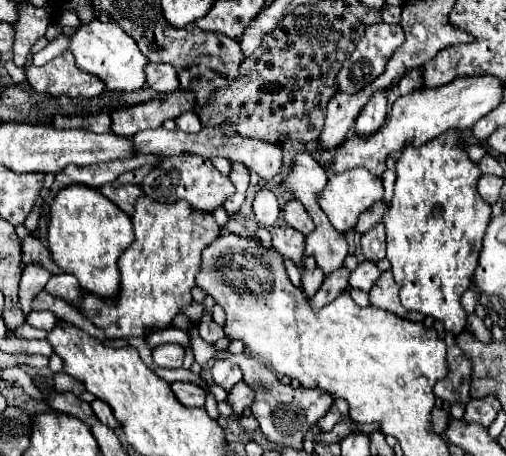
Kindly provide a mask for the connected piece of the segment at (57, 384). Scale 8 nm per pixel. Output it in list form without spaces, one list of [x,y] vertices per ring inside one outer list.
[[[56,373],[54,379],[52,379],[52,385],[54,385],[54,389],[58,389],[60,393],[70,391],[70,393],[74,393],[78,399],[88,401],[88,403],[95,399],[92,393],[86,393],[86,389],[82,389],[82,381],[78,381],[76,377],[70,377],[68,373]]]

